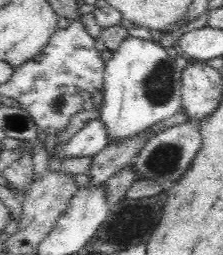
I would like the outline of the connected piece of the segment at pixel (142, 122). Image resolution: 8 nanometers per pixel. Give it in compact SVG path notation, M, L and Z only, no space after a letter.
M127 36L112 51L112 56L106 61L103 77L104 96L98 98L100 105L99 118L101 118L103 124L107 124L107 134L111 136L111 141L109 142L117 138L132 136L134 133L157 124L177 112L182 106L181 76L182 69L177 66L175 58L171 58L167 54L161 42Z

